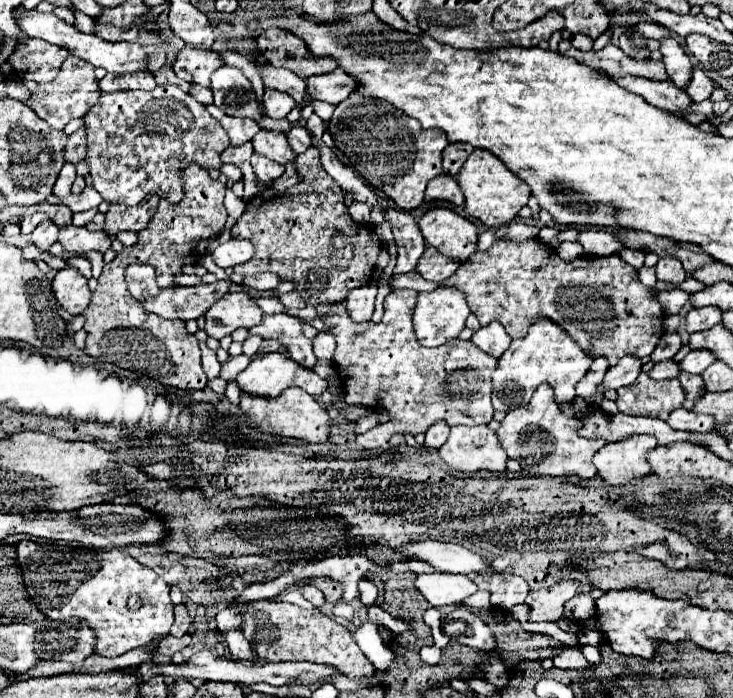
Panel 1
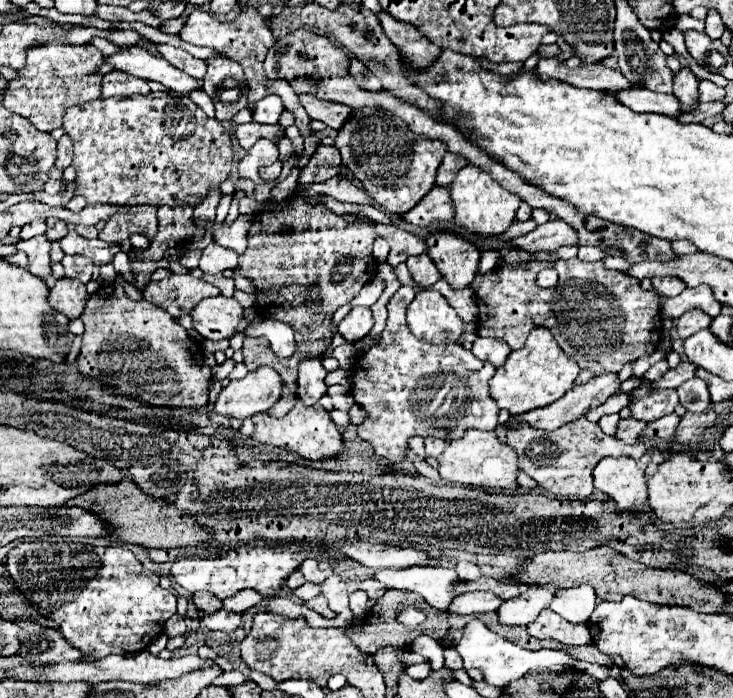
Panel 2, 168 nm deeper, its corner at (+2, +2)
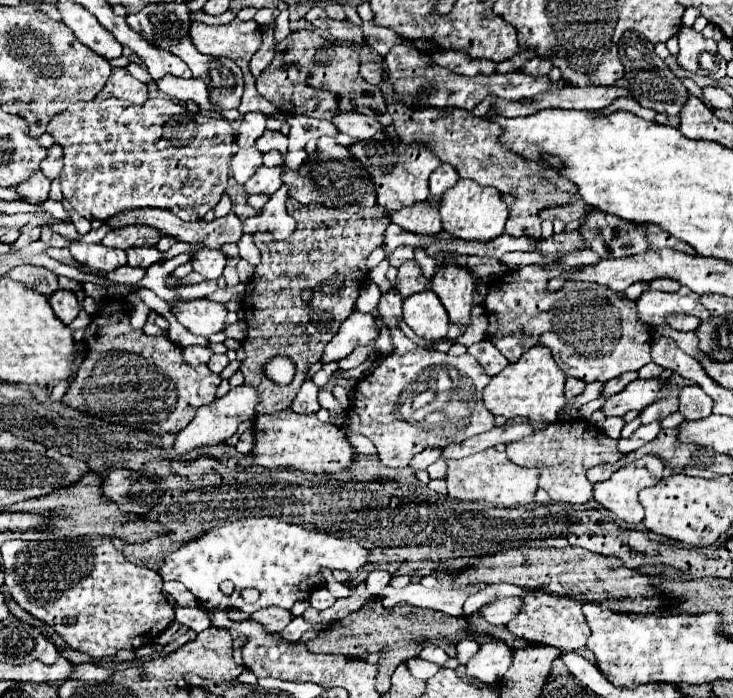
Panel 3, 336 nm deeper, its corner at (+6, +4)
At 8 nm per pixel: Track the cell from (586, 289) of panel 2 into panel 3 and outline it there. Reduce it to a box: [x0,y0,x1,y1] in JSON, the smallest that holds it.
[482,264,652,382]

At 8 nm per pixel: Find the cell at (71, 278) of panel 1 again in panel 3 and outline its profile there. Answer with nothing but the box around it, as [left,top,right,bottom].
[50,290,80,324]

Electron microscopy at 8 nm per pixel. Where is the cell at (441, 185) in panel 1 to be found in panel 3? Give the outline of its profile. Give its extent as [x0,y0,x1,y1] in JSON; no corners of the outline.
[386,200,442,236]

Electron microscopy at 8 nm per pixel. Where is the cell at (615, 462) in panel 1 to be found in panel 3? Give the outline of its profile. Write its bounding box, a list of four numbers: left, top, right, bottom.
[594,454,664,524]

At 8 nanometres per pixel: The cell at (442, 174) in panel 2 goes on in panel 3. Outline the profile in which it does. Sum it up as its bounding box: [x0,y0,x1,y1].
[430,164,458,200]

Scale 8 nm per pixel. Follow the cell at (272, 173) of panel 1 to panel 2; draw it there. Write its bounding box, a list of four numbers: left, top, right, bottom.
[260,162,282,182]

